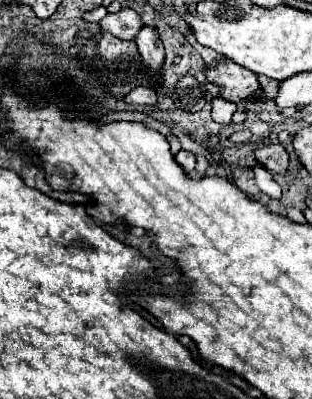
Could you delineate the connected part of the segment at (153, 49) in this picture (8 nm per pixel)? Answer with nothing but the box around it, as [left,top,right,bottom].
[135,25,165,73]

